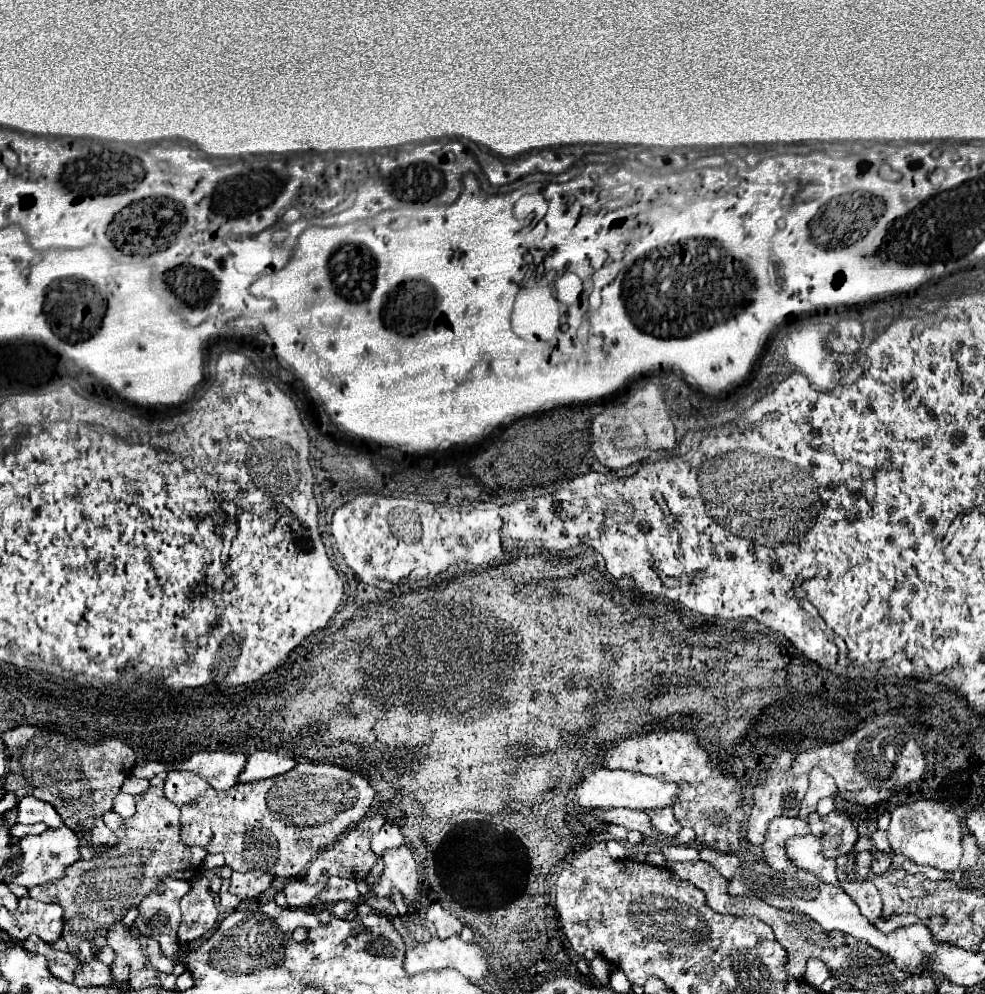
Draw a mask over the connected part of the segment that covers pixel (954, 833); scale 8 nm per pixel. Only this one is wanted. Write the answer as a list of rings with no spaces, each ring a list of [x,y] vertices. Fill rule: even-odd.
[[[920,799],[910,805],[900,805],[892,813],[888,827],[888,841],[894,853],[902,853],[908,859],[914,859],[918,865],[932,865],[942,871],[956,871],[962,857],[964,835],[966,831],[960,817],[932,799]]]

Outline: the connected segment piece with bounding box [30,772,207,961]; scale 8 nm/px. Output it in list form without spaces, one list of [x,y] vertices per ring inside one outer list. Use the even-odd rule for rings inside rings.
[[[162,772],[150,779],[146,793],[135,796],[136,815],[122,819],[118,813],[108,811],[104,823],[120,839],[118,847],[112,847],[102,857],[92,857],[86,841],[82,839],[82,861],[74,863],[64,879],[56,879],[46,885],[30,887],[30,897],[44,903],[60,903],[64,907],[64,939],[70,947],[70,953],[78,961],[92,961],[94,955],[88,951],[90,945],[106,945],[106,933],[114,921],[122,919],[128,909],[138,905],[150,891],[160,887],[164,877],[176,877],[182,881],[192,881],[207,851],[202,847],[186,847],[180,841],[180,811],[170,803],[164,793],[164,779],[167,772]]]

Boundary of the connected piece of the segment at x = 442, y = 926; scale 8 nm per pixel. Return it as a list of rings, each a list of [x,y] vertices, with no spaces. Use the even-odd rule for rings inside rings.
[[[432,905],[426,915],[428,915],[428,919],[434,923],[434,927],[436,927],[440,939],[448,939],[448,937],[452,937],[452,935],[460,935],[460,931],[462,931],[462,927],[464,927],[450,911],[446,911],[446,909],[440,907],[440,905]]]

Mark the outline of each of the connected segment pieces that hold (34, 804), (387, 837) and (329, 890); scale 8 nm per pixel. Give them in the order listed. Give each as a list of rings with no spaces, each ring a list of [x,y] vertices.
[[[22,797],[18,805],[18,823],[46,823],[48,827],[62,827],[64,821],[58,815],[58,811],[44,801],[38,801],[36,797]]]
[[[386,823],[374,837],[372,837],[372,851],[376,855],[382,855],[384,849],[390,847],[400,847],[404,845],[404,835],[400,833],[400,829],[392,823]]]
[[[330,877],[326,889],[318,895],[320,903],[326,903],[326,905],[336,903],[336,901],[346,901],[346,899],[354,901],[358,897],[360,897],[360,893],[356,889],[356,881],[344,879],[344,877]]]

